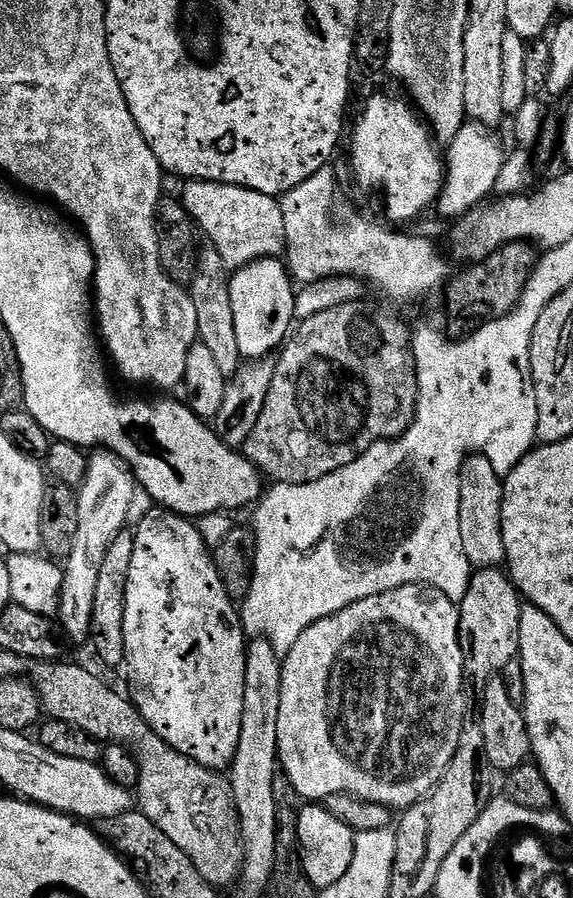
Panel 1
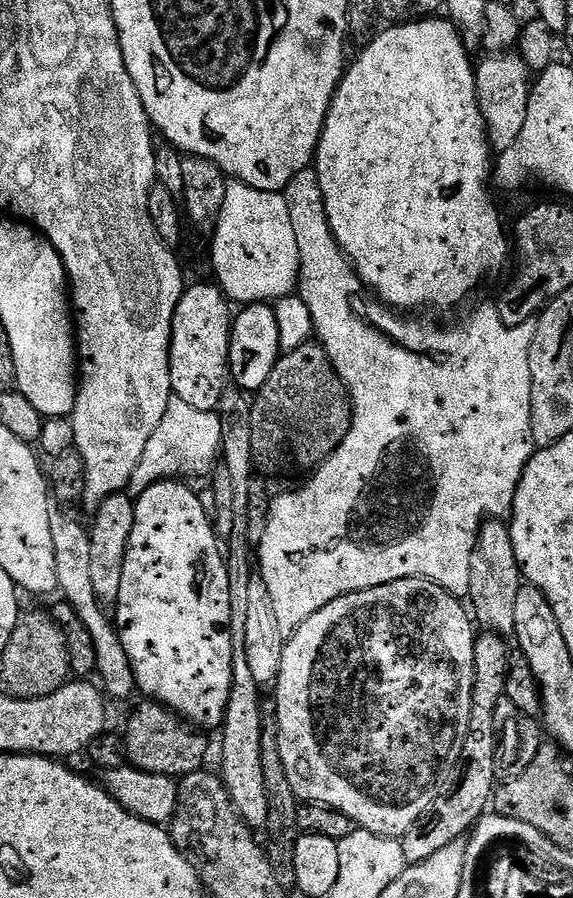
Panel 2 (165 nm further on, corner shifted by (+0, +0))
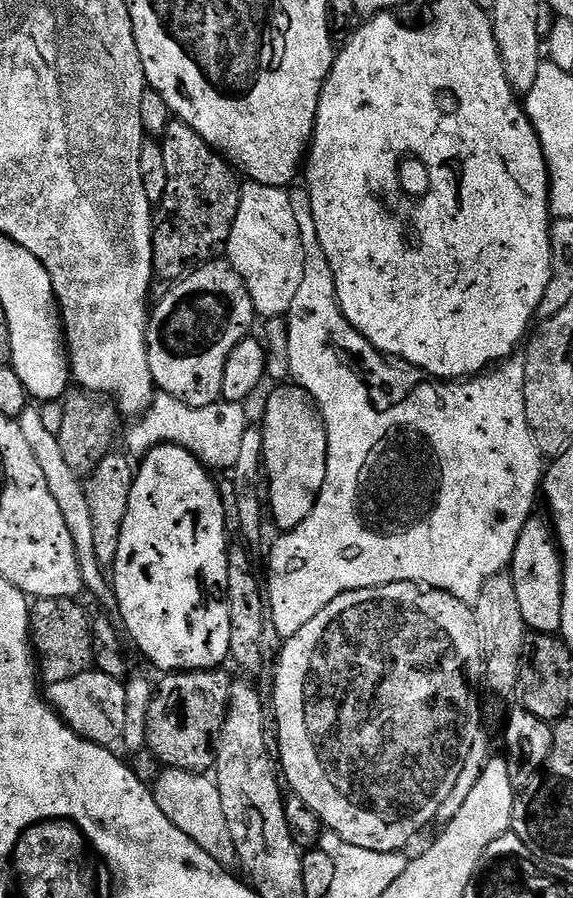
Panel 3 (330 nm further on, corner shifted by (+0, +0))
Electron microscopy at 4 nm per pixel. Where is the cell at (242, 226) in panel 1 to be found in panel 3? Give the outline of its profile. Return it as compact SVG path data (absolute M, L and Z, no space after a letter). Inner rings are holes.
M251 182L241 187L238 214L230 230L226 259L242 282L246 282L257 317L265 321L287 317L302 283L304 251L298 222L294 219L294 210L285 189Z

